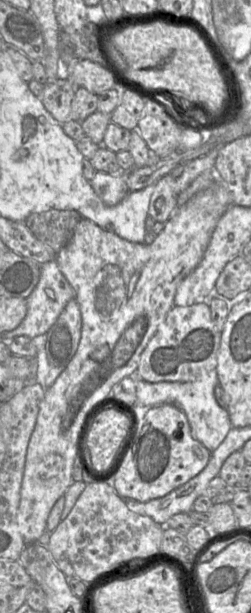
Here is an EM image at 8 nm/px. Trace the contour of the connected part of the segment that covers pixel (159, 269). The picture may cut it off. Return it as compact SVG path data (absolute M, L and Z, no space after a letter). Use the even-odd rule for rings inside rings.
M218 179L180 206L150 245L129 242L82 217L69 242L56 254L55 260L60 270L75 291L82 329L74 357L55 383L45 391L29 440L17 512L17 524L26 545L37 542L47 531L47 519L54 504L74 482L72 471L76 459L76 440L86 415L101 399L111 395L114 385L125 377L135 376L142 352L175 306L174 298L179 284L201 262L219 220L231 205L235 205L231 193Z

